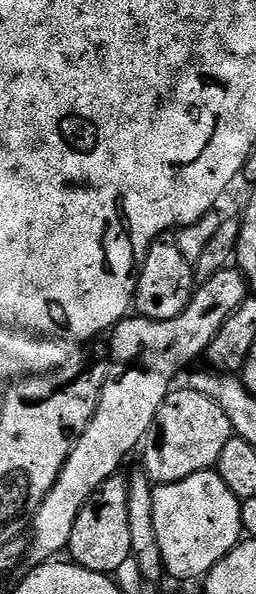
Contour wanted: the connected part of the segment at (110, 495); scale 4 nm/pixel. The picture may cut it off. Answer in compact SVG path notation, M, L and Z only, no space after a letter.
M123 473L116 474L102 483L82 512L78 512L66 551L67 557L75 565L95 574L112 576L125 560L132 557L127 494L127 477Z

